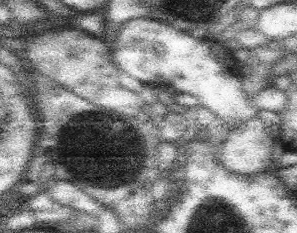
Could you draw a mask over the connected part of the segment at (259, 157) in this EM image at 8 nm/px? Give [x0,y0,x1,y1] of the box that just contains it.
[219,115,278,175]

